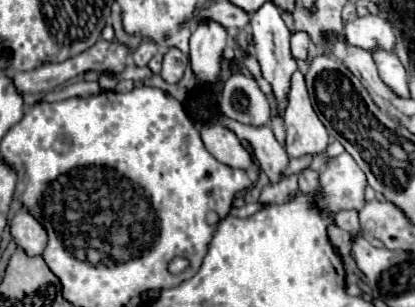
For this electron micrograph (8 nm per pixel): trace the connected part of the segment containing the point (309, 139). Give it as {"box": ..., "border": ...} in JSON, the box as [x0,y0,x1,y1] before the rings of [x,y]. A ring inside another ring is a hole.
{"box":[285,71,329,157],"border":[[[295,71],[291,83],[289,107],[285,111],[285,129],[287,129],[285,151],[289,157],[303,157],[303,155],[315,157],[319,153],[325,153],[329,145],[327,129],[311,107],[305,81],[299,71]]]}

